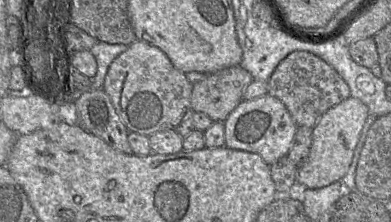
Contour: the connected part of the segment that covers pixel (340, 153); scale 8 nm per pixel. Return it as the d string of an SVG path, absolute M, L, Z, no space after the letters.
M350 96L320 117L313 127L308 159L298 169L297 192L299 189L323 188L343 179L351 165L354 150L368 115L368 107L358 98Z

